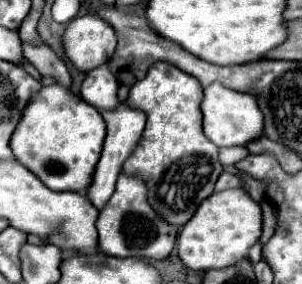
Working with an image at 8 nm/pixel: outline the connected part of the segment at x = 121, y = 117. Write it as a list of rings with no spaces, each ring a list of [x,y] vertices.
[[[119,103],[117,107],[105,111],[105,109],[97,109],[105,123],[107,123],[107,137],[105,137],[105,145],[103,145],[103,153],[101,153],[101,159],[97,163],[97,169],[95,169],[95,175],[93,175],[93,183],[89,185],[89,189],[85,191],[85,195],[91,199],[91,203],[101,209],[105,205],[105,201],[113,195],[113,189],[115,189],[115,181],[117,181],[117,175],[121,173],[121,167],[125,163],[125,159],[129,157],[129,153],[133,151],[133,145],[137,145],[141,133],[143,133],[143,127],[145,127],[145,113],[141,109],[135,109],[135,107],[129,107],[127,103]]]

